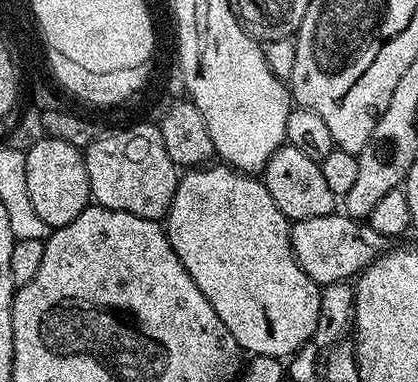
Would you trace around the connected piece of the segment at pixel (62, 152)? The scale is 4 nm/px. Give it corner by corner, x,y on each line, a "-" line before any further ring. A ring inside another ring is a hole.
45,138
38,142
26,154
26,186
30,189
30,202
34,202
34,210
48,224
49,229
61,228
82,210
89,207
92,191
86,174
86,162
83,151
70,142
58,142

